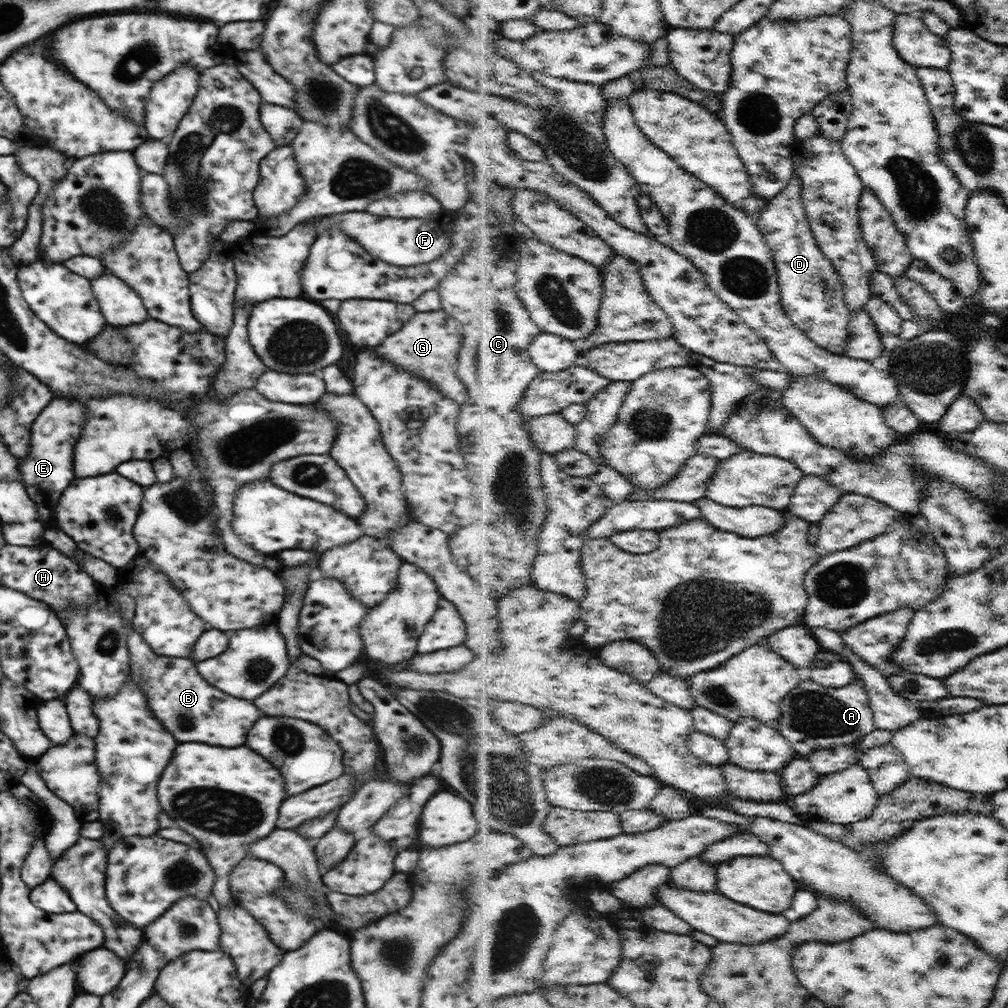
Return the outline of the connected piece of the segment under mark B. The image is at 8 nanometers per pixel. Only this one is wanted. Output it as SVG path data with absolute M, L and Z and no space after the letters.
M133 628L126 639L129 652L129 672L137 678L137 686L146 695L152 715L162 727L180 742L208 742L214 746L234 748L246 742L250 724L258 720L258 708L248 700L228 696L208 684L190 658L157 655Z

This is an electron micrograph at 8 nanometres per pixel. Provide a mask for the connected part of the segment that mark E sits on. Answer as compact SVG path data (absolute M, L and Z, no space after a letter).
M54 397L32 423L29 453L19 459L19 471L23 478L23 485L28 496L42 512L39 519L46 531L55 527L56 504L63 496L64 489L70 486L70 480L74 480L72 448L81 435L82 423L85 423L85 408L81 402Z

